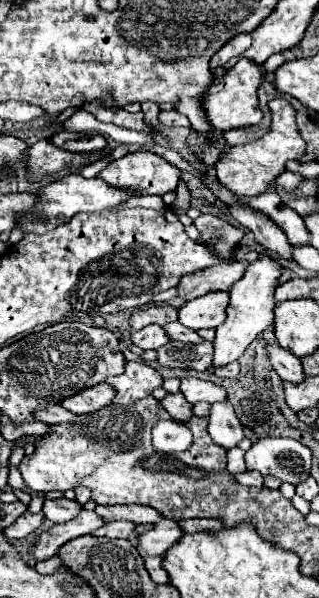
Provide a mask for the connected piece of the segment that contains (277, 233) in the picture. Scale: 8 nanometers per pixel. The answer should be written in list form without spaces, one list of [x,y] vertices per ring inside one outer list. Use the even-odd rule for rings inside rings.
[[[230,205],[230,213],[232,217],[246,229],[250,229],[254,233],[254,239],[268,249],[270,253],[280,255],[286,261],[294,261],[292,259],[292,245],[288,243],[286,235],[282,233],[280,227],[276,227],[268,215],[254,211],[252,207],[244,207],[244,205]]]

